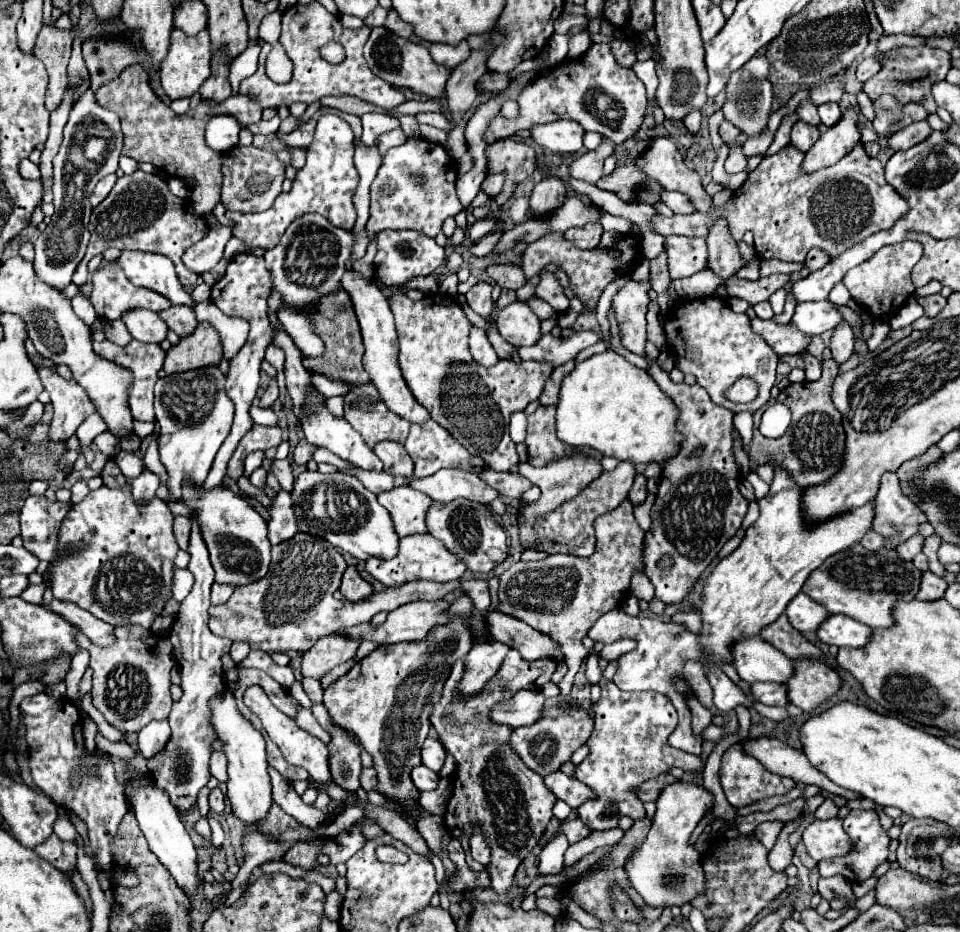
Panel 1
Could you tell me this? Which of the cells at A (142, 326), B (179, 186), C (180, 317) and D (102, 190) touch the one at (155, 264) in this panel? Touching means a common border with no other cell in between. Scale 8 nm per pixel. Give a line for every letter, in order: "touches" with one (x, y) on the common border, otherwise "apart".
A: apart
B: apart
C: touches (185, 305)
D: apart

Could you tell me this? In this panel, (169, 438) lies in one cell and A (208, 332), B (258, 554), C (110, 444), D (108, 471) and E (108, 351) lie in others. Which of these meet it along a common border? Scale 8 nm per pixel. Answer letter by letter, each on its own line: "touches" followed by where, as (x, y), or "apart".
A: touches (193, 369)
B: touches (191, 487)
C: apart
D: apart
E: touches (153, 400)

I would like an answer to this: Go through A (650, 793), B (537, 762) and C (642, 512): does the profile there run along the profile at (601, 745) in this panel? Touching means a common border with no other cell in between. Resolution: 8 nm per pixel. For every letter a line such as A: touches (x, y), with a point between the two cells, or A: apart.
A: touches (643, 782)
B: touches (592, 729)
C: apart

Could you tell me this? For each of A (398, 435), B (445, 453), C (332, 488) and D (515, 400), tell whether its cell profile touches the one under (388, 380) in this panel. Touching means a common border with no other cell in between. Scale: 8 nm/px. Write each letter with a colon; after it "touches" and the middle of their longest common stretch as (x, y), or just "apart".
A: touches (386, 404)
B: touches (421, 423)
C: apart
D: touches (400, 367)

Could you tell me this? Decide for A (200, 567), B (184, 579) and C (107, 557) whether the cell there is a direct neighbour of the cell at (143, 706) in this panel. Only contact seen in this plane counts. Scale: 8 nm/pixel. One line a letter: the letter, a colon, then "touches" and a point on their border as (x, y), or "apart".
A: touches (172, 649)
B: apart
C: touches (133, 624)

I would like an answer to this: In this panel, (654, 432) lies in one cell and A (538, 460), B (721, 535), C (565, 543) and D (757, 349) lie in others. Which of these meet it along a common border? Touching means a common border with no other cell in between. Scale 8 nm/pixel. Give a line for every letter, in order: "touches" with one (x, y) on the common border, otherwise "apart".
A: touches (556, 433)
B: touches (678, 417)
C: touches (627, 461)
D: apart

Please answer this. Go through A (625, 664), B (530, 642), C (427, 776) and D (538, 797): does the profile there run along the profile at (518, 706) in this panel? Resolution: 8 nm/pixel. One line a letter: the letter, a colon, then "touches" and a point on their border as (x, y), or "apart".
A: apart
B: apart
C: apart
D: touches (499, 702)

